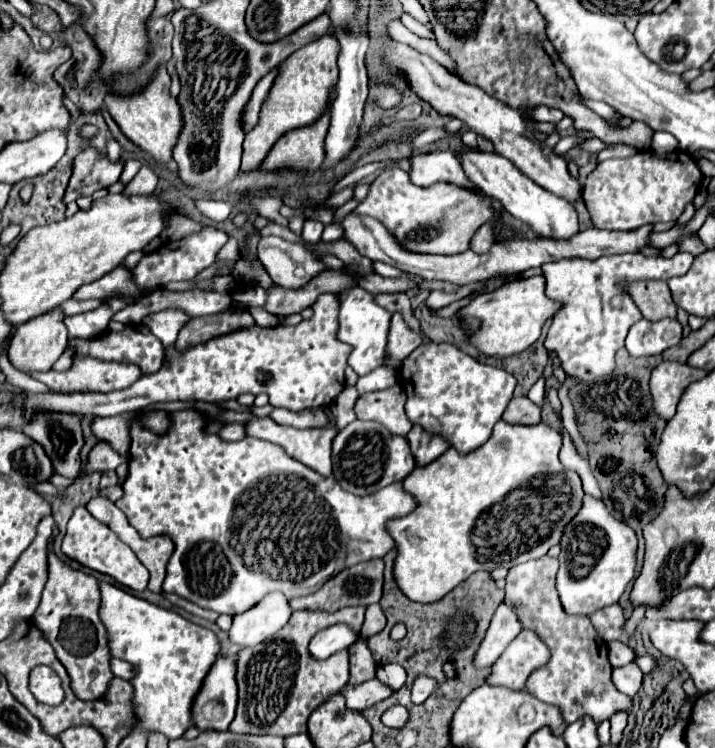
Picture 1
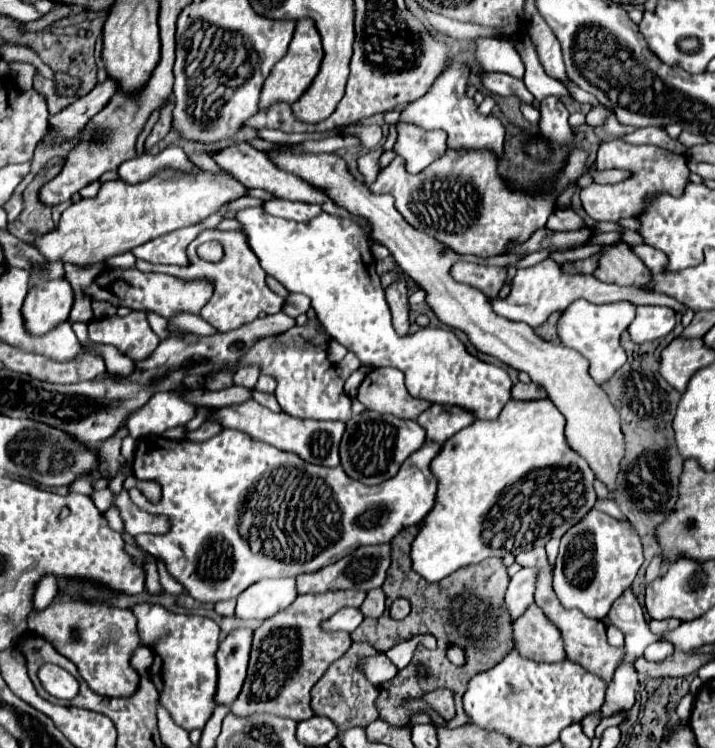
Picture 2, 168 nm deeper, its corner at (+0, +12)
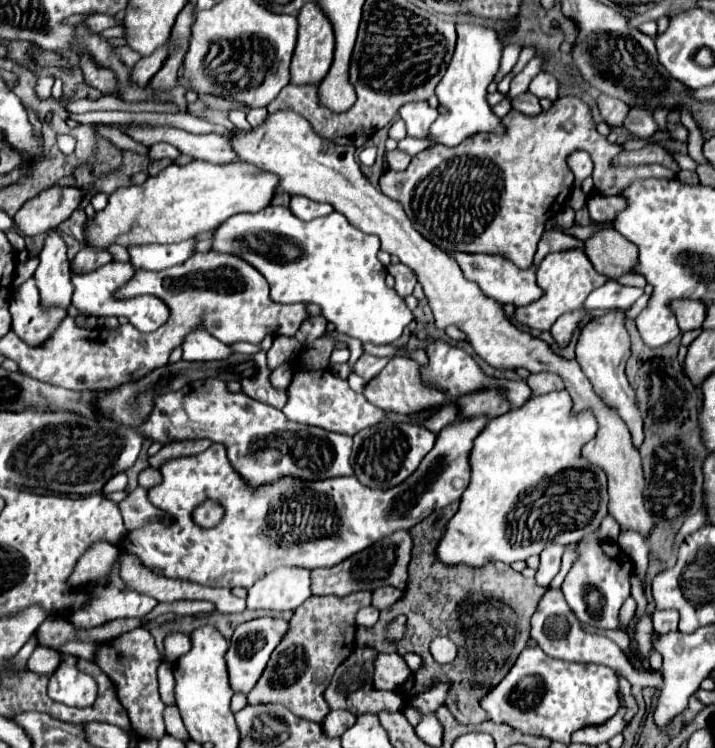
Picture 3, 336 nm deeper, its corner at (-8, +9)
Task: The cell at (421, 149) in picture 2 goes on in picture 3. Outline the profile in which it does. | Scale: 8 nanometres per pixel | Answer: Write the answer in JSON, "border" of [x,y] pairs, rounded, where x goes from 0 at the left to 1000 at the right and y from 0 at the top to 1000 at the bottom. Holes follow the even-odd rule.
{"border":[[[596,135],[587,138],[568,138],[559,143],[559,156],[565,159],[568,170],[571,170],[571,180],[576,183],[596,183],[601,167],[607,164],[607,159],[613,156],[613,148],[607,143],[601,143]]]}

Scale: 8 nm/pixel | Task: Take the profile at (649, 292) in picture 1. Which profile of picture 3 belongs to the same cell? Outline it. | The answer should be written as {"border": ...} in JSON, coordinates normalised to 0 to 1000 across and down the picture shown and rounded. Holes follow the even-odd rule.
{"border":[[[853,298],[817,322],[817,336],[831,360],[842,368],[850,368],[853,373],[876,368],[892,349],[890,328],[873,320]]]}

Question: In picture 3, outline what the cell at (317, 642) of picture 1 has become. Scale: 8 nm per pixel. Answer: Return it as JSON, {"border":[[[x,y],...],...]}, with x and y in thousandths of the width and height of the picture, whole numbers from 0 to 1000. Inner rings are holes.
{"border":[[[509,811],[509,814],[503,814],[501,817],[501,822],[498,822],[498,830],[501,830],[501,836],[512,836],[512,838],[520,838],[526,830],[529,830],[529,814],[526,811]]]}

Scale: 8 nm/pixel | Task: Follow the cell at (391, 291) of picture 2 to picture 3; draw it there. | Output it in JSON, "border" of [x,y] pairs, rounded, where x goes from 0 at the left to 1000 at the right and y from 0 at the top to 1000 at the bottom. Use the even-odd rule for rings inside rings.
{"border":[[[554,352],[554,354],[543,354],[543,365],[554,373],[554,392],[559,397],[568,397],[576,392],[579,381],[582,381],[582,365],[573,362],[573,357],[562,354],[562,352]]]}

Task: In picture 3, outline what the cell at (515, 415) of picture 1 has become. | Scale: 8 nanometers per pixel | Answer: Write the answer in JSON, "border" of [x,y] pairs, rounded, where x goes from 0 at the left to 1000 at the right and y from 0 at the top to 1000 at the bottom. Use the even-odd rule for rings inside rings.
{"border":[[[741,499],[738,504],[738,515],[744,520],[744,528],[761,528],[761,525],[769,525],[769,523],[783,523],[789,520],[789,512],[780,501],[772,501],[772,499]]]}

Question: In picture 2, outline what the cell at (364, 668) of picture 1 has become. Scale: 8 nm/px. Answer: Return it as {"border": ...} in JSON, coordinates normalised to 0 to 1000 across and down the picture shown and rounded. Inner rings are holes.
{"border":[[[495,858],[490,864],[490,869],[470,882],[470,888],[464,888],[453,904],[442,912],[442,917],[436,920],[436,949],[445,957],[456,957],[464,960],[467,968],[473,971],[473,979],[478,979],[481,973],[512,973],[520,963],[529,960],[529,949],[523,944],[523,936],[529,930],[529,920],[515,914],[512,904],[503,898],[503,893],[498,890],[498,882],[506,882],[512,877],[526,877],[529,872],[515,861],[515,858]],[[495,941],[495,949],[492,949]]]}

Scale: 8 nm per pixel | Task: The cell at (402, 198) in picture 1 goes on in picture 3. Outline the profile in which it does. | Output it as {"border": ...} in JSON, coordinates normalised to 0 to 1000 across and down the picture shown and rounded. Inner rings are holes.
{"border":[[[780,130],[766,148],[752,154],[733,154],[722,146],[713,146],[705,156],[705,180],[660,180],[660,186],[649,186],[649,191],[638,197],[607,194],[582,210],[576,210],[573,221],[565,229],[537,229],[531,237],[531,253],[545,266],[554,266],[582,309],[593,314],[601,325],[624,336],[649,336],[649,338],[699,338],[708,341],[722,357],[738,360],[747,349],[750,328],[761,311],[761,298],[773,293],[790,277],[803,231],[794,223],[794,210],[803,202],[825,205],[831,215],[831,247],[836,258],[862,261],[887,239],[906,237],[948,237],[945,229],[931,226],[926,221],[890,221],[890,223],[862,223],[856,213],[871,198],[850,191],[834,175],[834,164],[828,159],[825,143],[811,130]]]}

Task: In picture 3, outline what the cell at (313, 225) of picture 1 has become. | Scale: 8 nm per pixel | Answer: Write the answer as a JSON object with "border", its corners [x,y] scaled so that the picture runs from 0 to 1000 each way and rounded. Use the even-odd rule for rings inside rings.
{"border":[[[408,261],[406,282],[422,295],[436,295],[442,290],[453,290],[453,287],[464,285],[467,277],[456,274],[456,271],[442,271],[442,269],[436,269],[431,263],[422,263],[422,261]]]}

